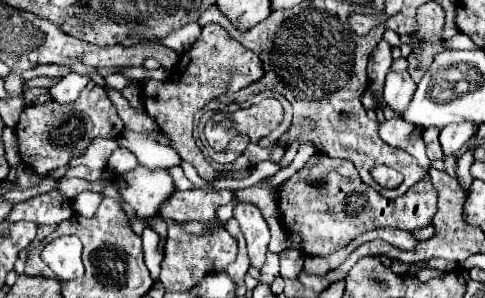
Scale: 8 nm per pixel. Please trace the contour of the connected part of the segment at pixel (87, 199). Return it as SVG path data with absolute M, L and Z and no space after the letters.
M82 191L80 195L76 195L76 197L72 199L72 209L74 209L74 213L80 215L80 217L92 217L92 215L98 211L102 199L104 199L104 197L98 195L96 191Z

